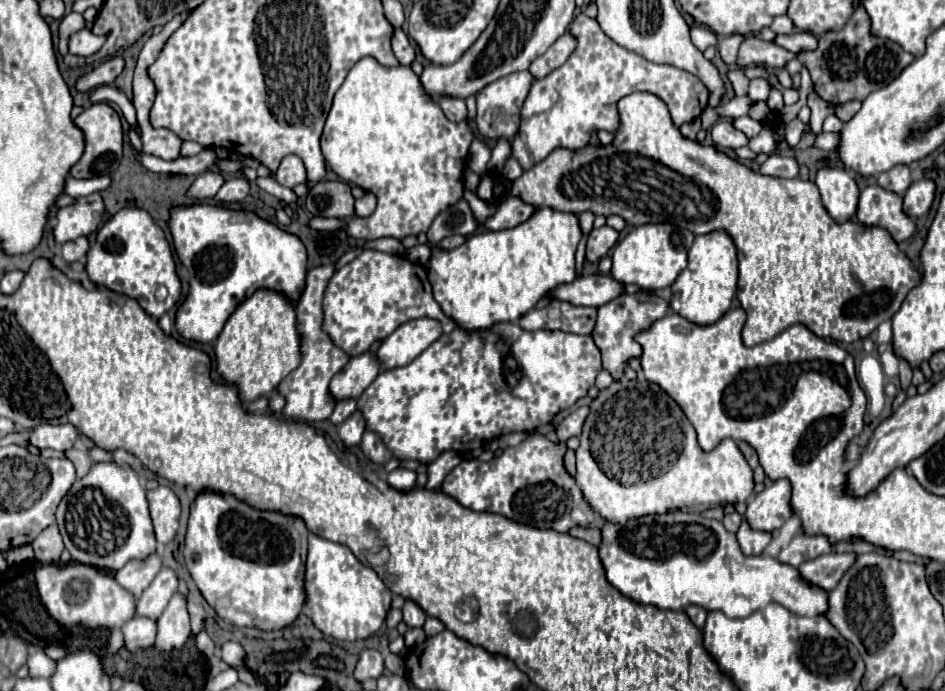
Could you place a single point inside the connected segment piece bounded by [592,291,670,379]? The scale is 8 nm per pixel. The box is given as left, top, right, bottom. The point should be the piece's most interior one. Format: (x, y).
(618, 321)

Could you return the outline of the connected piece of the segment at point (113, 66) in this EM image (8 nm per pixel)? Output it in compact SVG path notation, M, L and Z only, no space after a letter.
M122 57L108 59L104 63L100 63L94 71L82 75L76 81L76 89L82 91L82 93L90 93L92 89L96 89L100 85L110 85L110 83L114 83L114 79L120 75L122 69L124 69L124 59Z

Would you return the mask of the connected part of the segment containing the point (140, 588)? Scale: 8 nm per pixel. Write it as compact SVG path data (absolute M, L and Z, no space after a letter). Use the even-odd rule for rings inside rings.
M152 553L146 559L128 561L120 571L116 571L114 577L124 589L134 593L138 599L140 593L144 593L144 589L152 583L152 579L160 571L160 567L162 567L162 561L160 561L158 553Z

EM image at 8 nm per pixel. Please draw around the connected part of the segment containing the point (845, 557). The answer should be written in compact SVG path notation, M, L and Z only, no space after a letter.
M826 553L816 559L810 559L798 567L800 577L812 587L820 587L824 591L832 591L840 577L852 567L856 555L854 553Z

